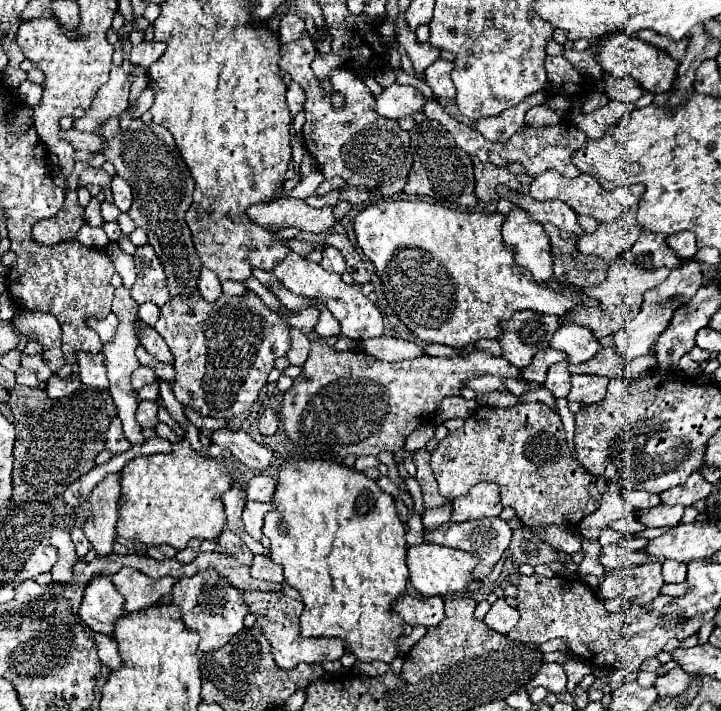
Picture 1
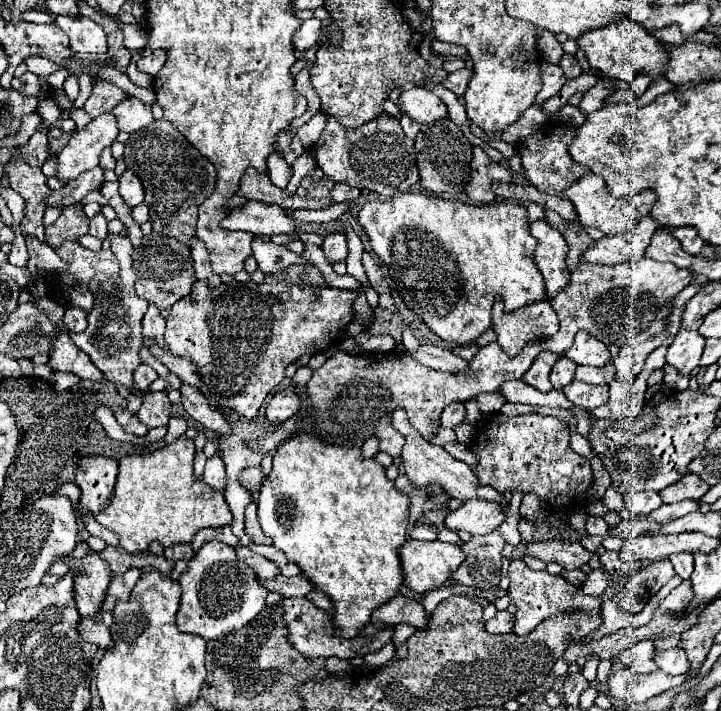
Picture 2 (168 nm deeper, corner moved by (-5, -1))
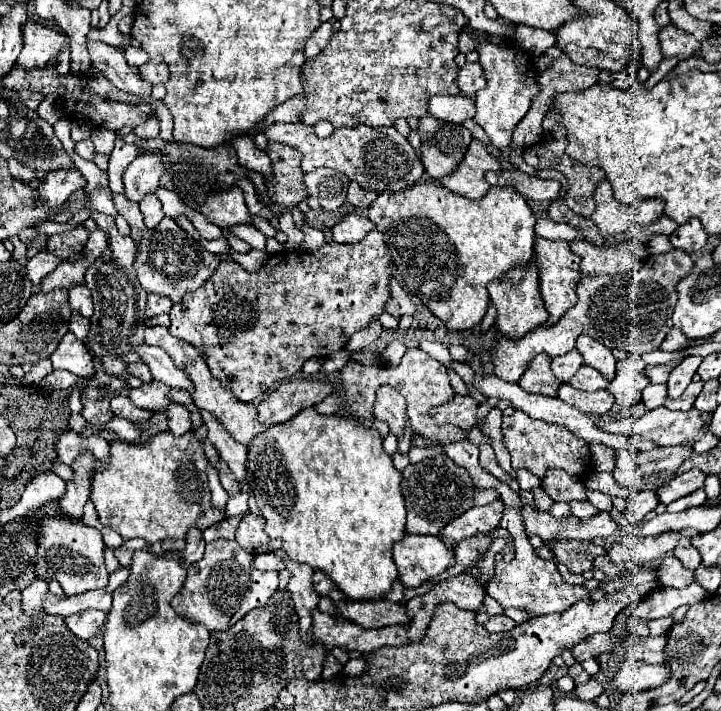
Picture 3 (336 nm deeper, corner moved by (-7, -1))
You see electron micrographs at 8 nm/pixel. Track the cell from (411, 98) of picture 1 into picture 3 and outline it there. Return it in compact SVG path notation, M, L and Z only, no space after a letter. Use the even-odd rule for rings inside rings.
M433 95L429 99L429 113L435 119L463 123L465 119L471 119L475 115L475 103L473 99L463 95Z

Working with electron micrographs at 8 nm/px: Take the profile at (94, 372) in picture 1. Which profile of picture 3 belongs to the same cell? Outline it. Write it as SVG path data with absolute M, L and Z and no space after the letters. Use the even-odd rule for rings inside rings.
M67 333L61 339L55 353L51 355L51 361L53 361L53 369L65 369L79 377L95 375L95 365L93 365L91 353L87 351L85 343L79 341L73 333Z

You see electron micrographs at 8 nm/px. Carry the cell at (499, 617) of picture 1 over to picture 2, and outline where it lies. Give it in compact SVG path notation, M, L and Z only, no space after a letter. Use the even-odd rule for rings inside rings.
M499 611L493 619L489 619L487 623L487 631L489 633L497 633L497 635L503 635L503 633L511 633L513 631L513 625L515 625L515 619L509 611Z

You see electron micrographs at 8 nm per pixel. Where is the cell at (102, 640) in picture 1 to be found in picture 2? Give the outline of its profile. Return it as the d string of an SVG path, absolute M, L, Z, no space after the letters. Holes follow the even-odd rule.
M81 619L81 623L77 625L77 631L85 641L97 643L101 649L111 647L111 633L109 633L109 629L107 629L107 625L103 621Z

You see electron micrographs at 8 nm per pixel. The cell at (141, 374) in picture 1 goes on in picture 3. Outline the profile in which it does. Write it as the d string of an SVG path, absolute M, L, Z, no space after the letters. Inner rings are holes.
M139 361L139 363L131 363L131 365L129 365L129 373L135 375L135 377L139 377L143 383L151 383L151 381L153 381L149 367L147 367L145 363L141 363L141 361Z

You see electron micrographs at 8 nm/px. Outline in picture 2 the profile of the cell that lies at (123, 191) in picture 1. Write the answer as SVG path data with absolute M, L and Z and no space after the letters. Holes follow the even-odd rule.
M129 169L119 177L119 193L121 193L121 197L125 199L125 203L127 203L129 207L139 205L139 203L143 201L143 197L145 197L145 191L143 191L141 181L139 181L137 175L135 175L133 171L129 171Z

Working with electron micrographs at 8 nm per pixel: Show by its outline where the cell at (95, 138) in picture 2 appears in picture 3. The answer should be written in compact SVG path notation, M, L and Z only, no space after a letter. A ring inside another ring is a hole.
M75 167L49 171L43 185L39 187L39 199L43 197L47 201L47 205L57 207L57 205L65 203L73 191L79 191L85 187L87 187L87 179Z

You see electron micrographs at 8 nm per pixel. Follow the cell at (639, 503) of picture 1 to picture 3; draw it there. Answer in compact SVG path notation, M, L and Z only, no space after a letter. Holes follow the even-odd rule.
M639 491L639 493L635 493L635 495L631 495L627 499L627 515L625 515L625 519L631 521L631 523L639 523L651 511L655 511L657 505L659 505L659 497L655 495L655 491Z

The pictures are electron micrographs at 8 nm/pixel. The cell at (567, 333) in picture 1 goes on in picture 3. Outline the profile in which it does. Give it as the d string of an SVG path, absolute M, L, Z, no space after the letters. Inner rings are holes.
M581 335L577 339L577 351L583 355L583 361L585 365L597 369L599 373L603 373L607 379L613 379L615 377L615 357L611 355L611 351L607 347L603 347L599 341L587 337L587 335Z

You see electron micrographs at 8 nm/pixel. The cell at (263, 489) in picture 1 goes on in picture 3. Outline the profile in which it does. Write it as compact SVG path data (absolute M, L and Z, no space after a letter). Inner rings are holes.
M201 411L203 421L209 429L207 439L215 445L215 449L219 451L221 459L227 461L231 473L235 475L235 479L239 481L239 485L247 485L247 447L243 447L241 443L233 443L233 439L223 431L221 423L217 419L211 417L211 413Z

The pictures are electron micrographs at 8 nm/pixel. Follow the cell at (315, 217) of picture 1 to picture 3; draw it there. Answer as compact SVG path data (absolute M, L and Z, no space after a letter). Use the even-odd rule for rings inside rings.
M233 187L223 195L215 195L215 199L207 199L207 207L203 207L201 213L221 229L229 229L233 225L251 225L253 219L239 187Z

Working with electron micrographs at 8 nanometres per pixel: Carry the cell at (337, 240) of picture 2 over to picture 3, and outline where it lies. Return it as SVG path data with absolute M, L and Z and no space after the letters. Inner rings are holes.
M347 215L341 223L337 223L331 229L331 235L333 235L333 241L337 243L355 243L355 241L361 241L373 229L375 225L367 217Z

